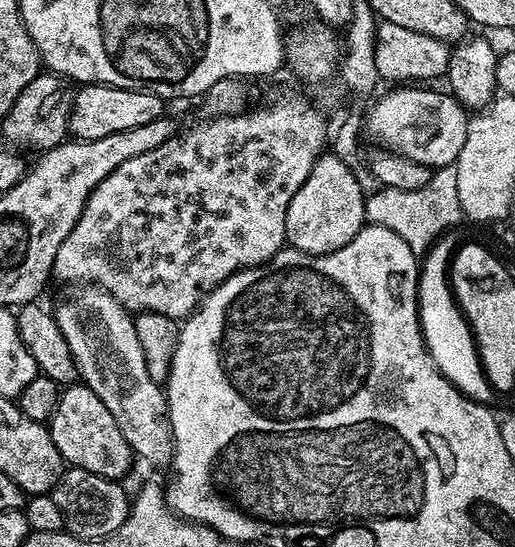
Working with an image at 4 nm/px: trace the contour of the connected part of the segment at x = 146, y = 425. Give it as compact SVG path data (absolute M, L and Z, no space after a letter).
M82 285L75 289L78 290L72 292L55 308L54 316L67 346L70 347L81 382L88 385L105 404L107 411L114 418L114 423L125 436L126 443L130 444L133 454L139 460L142 458L156 467L169 466L175 453L175 441L168 419L167 394L159 382L150 378L131 312L99 286Z

